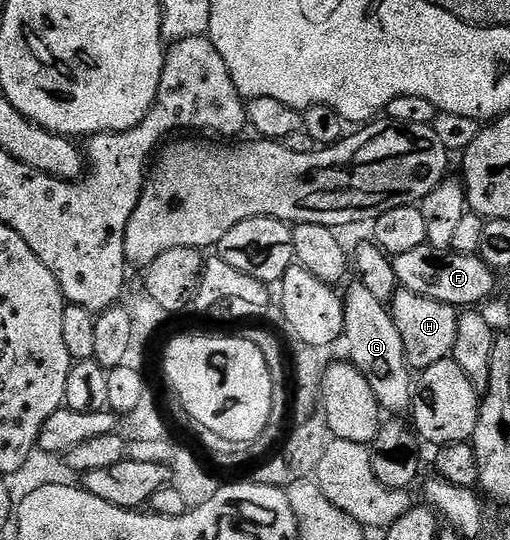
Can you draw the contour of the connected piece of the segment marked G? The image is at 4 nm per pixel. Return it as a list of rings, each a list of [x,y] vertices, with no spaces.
[[[351,281],[346,288],[344,343],[346,342],[346,350],[350,353],[347,354],[348,361],[362,373],[364,380],[368,380],[383,411],[390,416],[402,416],[412,406],[412,371],[404,356],[404,340],[400,340],[400,328],[396,328],[389,305],[376,300],[376,296],[372,296],[372,292],[368,292],[362,282]]]

